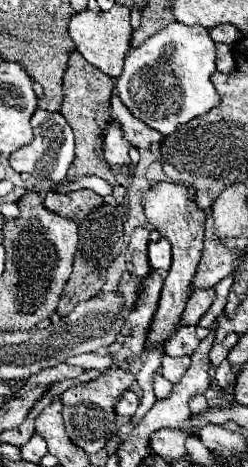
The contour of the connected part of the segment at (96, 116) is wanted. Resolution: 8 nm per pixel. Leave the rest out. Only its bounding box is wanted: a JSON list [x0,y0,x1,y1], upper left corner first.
[60,51,114,185]

